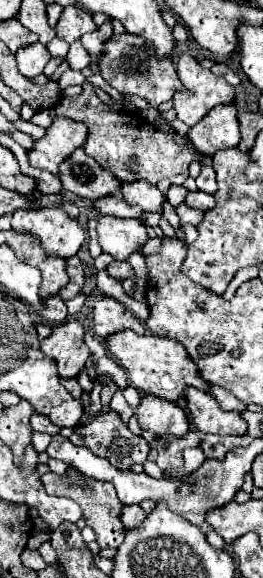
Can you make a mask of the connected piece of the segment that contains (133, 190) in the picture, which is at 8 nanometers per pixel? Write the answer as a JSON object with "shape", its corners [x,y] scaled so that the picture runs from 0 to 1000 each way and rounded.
{"shape":[[[559,313],[468,317],[460,330],[468,330],[468,344],[490,355],[529,355],[559,369],[612,369],[620,365],[620,351],[635,348],[635,337],[612,334],[589,320],[559,317]]]}

